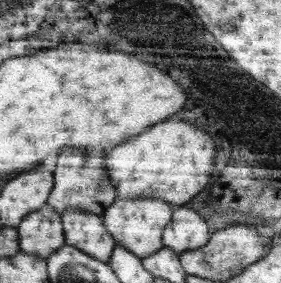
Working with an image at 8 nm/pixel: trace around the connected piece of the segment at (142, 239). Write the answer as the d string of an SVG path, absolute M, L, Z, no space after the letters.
M117 198L111 207L101 216L104 227L115 237L120 247L140 258L154 255L163 247L162 232L164 227L172 221L172 209L162 199L119 199Z

